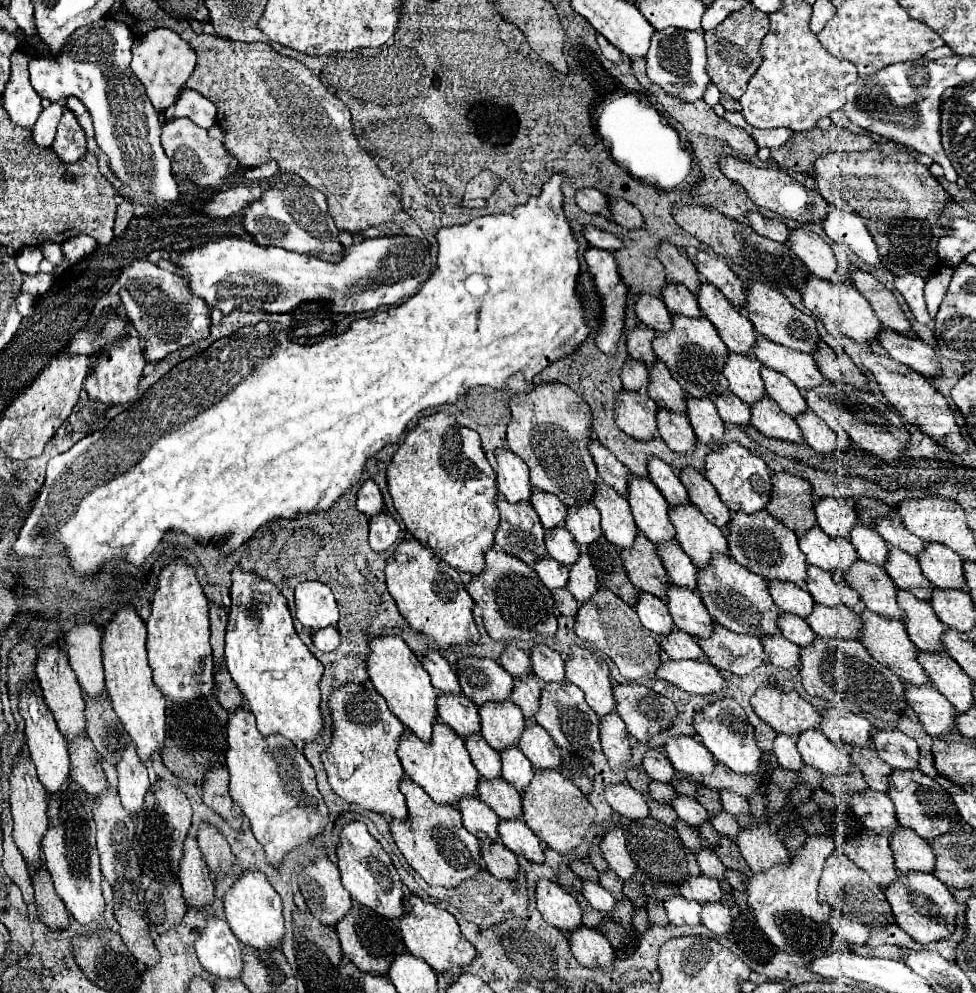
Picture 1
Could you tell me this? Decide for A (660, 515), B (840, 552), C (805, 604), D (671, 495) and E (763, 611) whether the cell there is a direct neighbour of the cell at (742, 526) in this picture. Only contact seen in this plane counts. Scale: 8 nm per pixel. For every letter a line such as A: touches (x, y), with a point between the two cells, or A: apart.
A: apart
B: touches (802, 551)
C: touches (787, 581)
D: apart
E: touches (749, 569)

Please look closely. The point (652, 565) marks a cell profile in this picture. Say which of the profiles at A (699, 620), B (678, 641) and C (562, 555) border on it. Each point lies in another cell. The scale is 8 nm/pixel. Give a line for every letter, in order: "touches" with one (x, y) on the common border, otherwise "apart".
A: touches (667, 591)
B: apart
C: apart

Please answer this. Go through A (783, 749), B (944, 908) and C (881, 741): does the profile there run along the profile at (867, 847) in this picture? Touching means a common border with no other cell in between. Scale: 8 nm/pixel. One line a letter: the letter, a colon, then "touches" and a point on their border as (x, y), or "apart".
A: apart
B: touches (893, 882)
C: apart

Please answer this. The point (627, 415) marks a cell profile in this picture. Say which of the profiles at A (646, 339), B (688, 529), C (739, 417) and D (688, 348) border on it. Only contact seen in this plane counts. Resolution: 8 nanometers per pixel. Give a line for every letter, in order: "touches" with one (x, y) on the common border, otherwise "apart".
A: apart
B: apart
C: apart
D: apart

